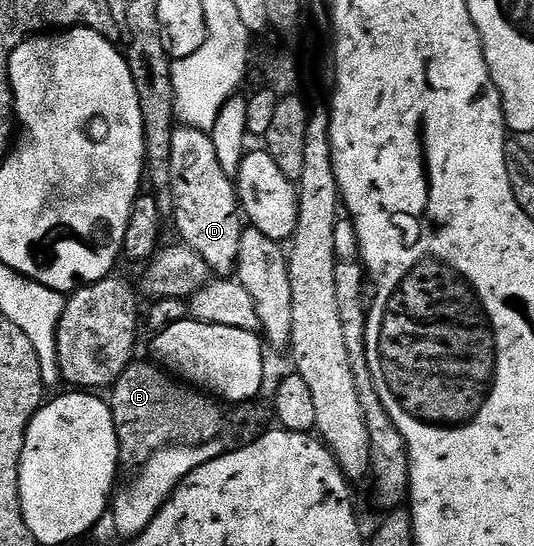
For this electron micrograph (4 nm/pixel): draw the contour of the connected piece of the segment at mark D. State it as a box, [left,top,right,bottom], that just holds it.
[171,128,243,279]

